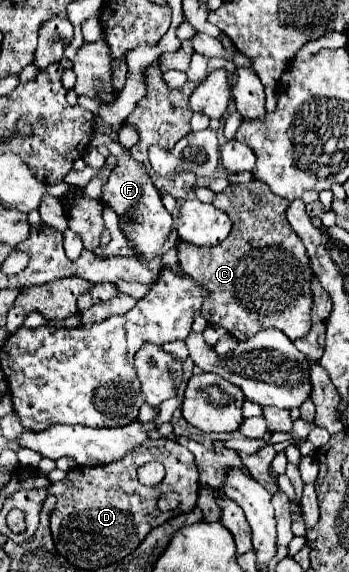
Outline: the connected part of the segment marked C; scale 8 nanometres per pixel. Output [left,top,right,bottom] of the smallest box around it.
[178,179,312,341]

